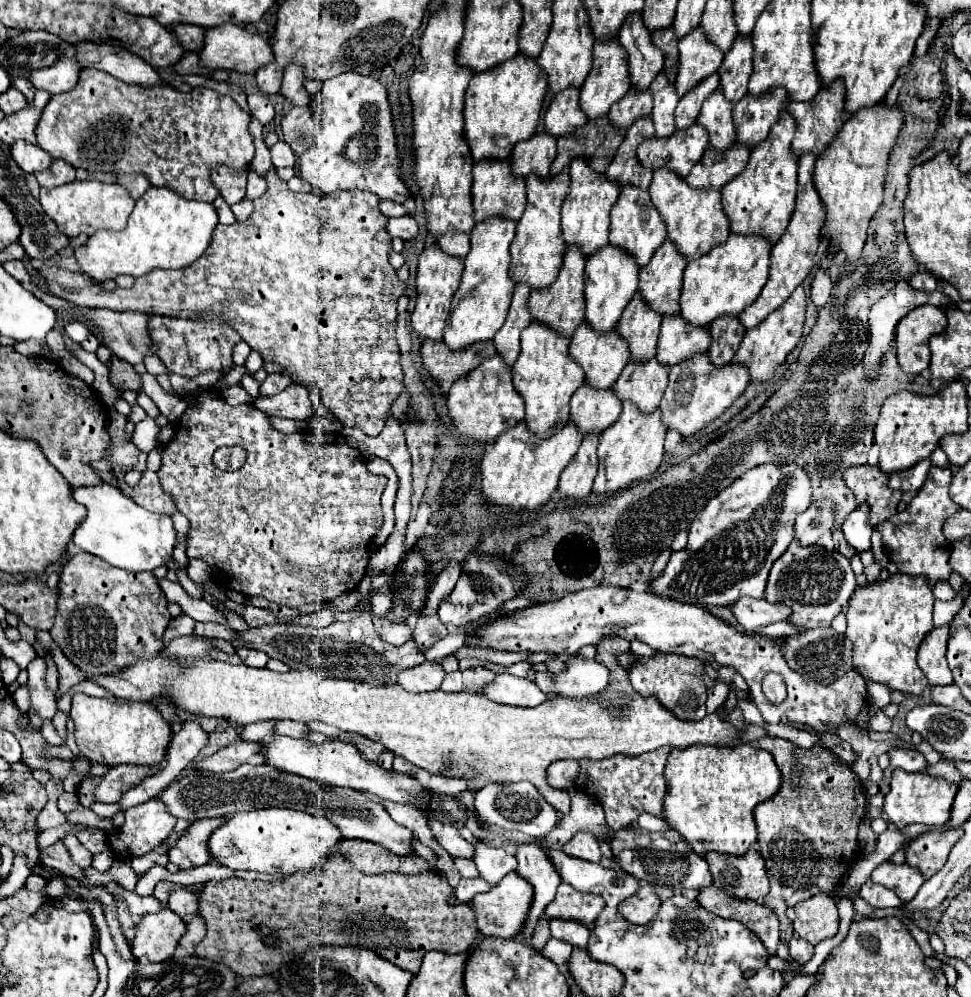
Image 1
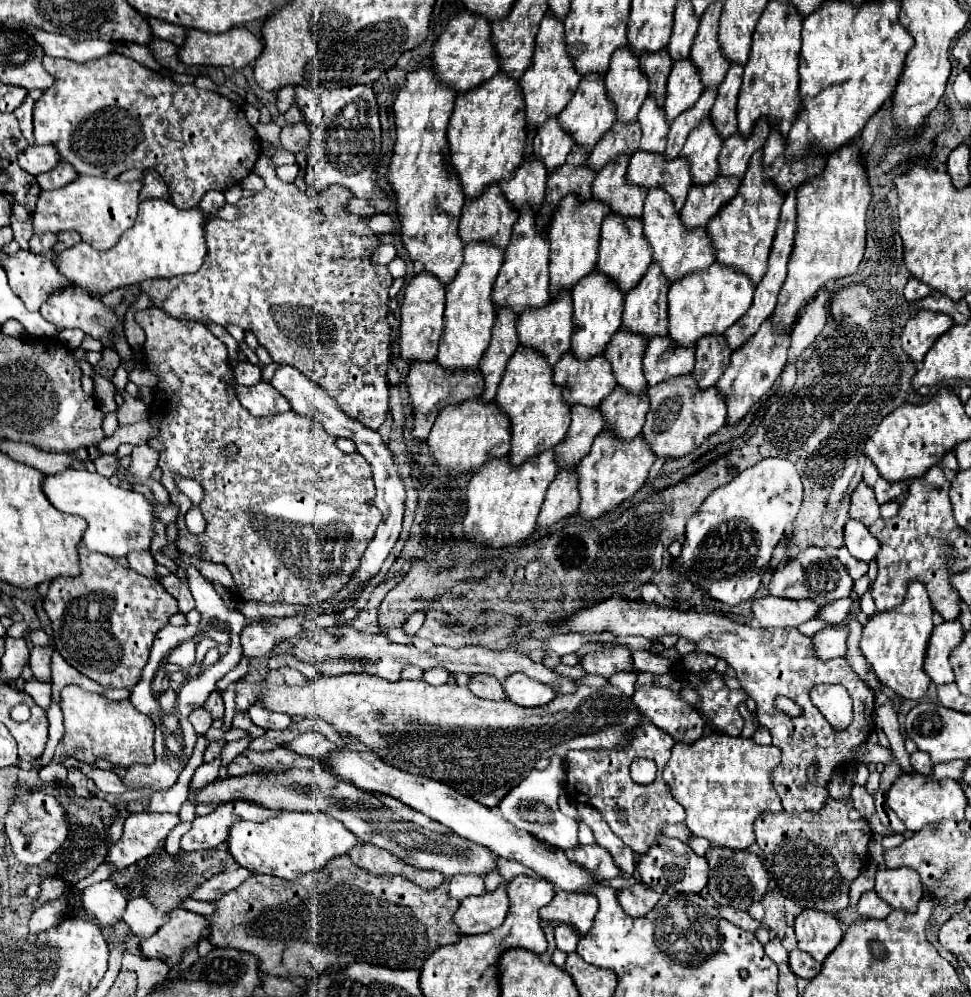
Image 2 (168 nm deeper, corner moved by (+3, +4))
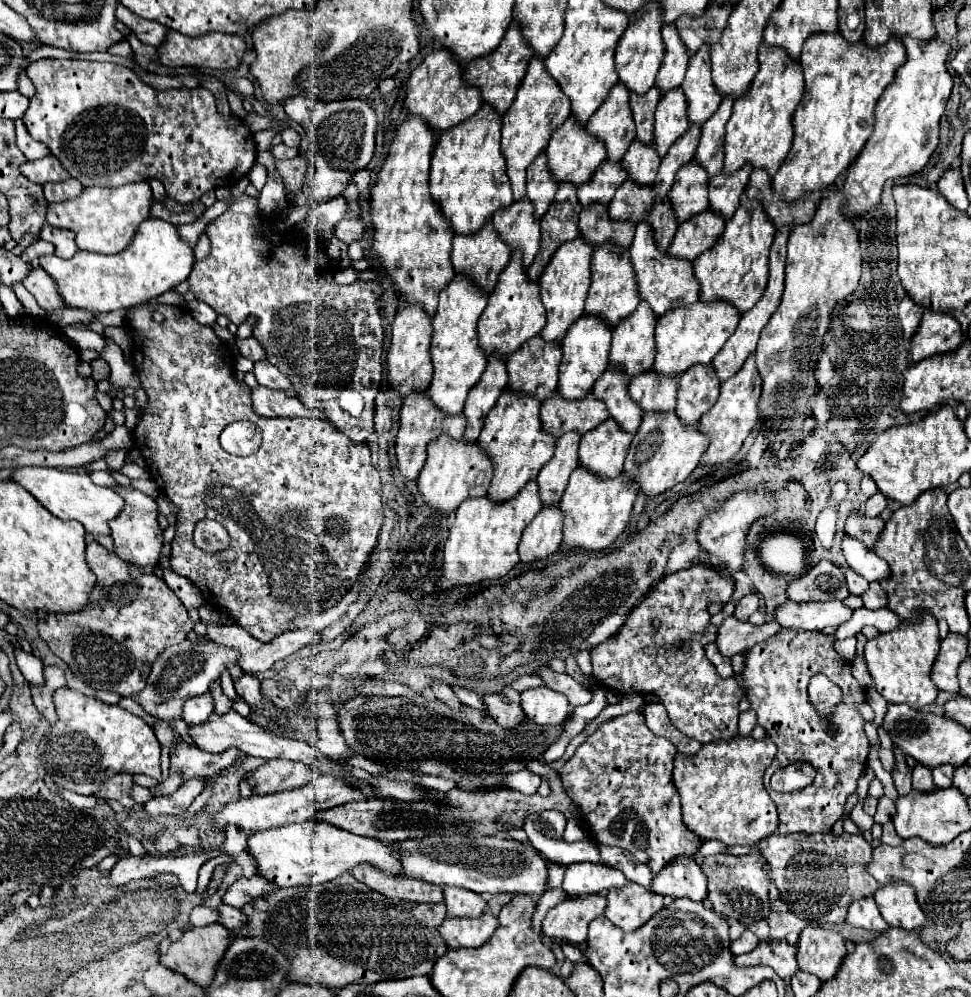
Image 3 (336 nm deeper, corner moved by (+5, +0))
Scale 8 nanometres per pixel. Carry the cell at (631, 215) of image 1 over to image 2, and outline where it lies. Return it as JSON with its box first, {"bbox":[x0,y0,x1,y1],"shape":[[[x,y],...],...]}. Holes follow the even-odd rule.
{"bbox":[598,213,652,291],"shape":[[[610,213],[604,223],[602,223],[602,235],[600,235],[600,257],[598,257],[598,267],[600,273],[610,275],[612,279],[618,281],[622,291],[632,289],[642,275],[646,273],[648,265],[652,263],[652,245],[648,247],[648,239],[644,237],[644,225],[642,219],[628,219],[624,215]]]}

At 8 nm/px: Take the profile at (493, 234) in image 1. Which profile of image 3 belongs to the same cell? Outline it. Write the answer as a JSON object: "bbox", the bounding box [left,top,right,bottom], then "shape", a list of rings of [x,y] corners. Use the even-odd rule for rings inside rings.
{"bbox":[428,275,488,415],"shape":[[[456,275],[444,287],[444,291],[440,291],[438,311],[432,319],[434,331],[430,343],[430,357],[434,365],[434,377],[428,387],[428,397],[446,415],[462,413],[468,391],[478,383],[480,375],[486,369],[486,359],[482,359],[482,351],[478,351],[476,335],[476,323],[486,307],[486,301],[488,297],[482,293],[482,289],[468,281],[464,275]]]}

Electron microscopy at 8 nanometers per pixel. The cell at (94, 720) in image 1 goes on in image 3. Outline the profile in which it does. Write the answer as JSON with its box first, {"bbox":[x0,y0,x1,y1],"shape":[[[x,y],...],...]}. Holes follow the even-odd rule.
{"bbox":[38,687,160,795],"shape":[[[68,687],[54,693],[54,705],[58,721],[54,727],[48,727],[46,737],[38,743],[38,755],[46,773],[54,777],[54,783],[60,789],[78,795],[94,795],[106,779],[118,773],[142,773],[154,779],[160,777],[160,743],[154,729],[140,717],[118,705],[106,705]]]}

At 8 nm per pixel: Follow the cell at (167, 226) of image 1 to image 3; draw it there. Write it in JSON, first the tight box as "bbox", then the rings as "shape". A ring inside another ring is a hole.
{"bbox":[38,217,194,313],"shape":[[[150,217],[140,225],[130,247],[118,255],[78,251],[72,259],[42,255],[38,261],[56,281],[58,293],[66,307],[84,309],[90,313],[110,313],[142,305],[186,281],[194,265],[194,253],[180,239],[172,223]]]}

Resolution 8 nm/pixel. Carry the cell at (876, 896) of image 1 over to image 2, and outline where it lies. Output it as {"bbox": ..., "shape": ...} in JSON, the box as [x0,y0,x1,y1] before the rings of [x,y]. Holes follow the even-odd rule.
{"bbox":[856,889,892,919],"shape":[[[874,889],[864,891],[860,895],[860,901],[858,901],[856,909],[858,909],[860,915],[872,917],[872,919],[884,919],[892,911],[892,907],[888,903],[884,903],[884,899],[880,899]]]}

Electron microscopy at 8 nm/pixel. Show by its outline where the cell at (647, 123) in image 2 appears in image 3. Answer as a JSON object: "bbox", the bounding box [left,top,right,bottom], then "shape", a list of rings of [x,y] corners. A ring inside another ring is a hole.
{"bbox":[622,139,660,187],"shape":[[[634,139],[634,143],[630,145],[628,153],[622,159],[622,169],[628,173],[628,179],[644,187],[654,185],[658,167],[660,167],[660,159],[658,153],[654,151],[654,145],[642,147],[638,139]]]}

